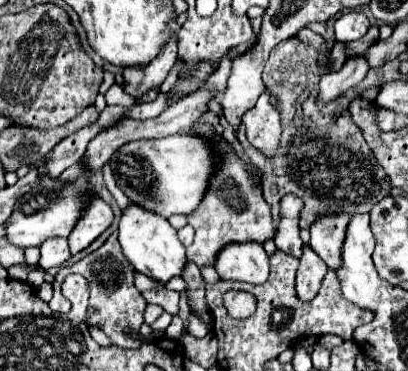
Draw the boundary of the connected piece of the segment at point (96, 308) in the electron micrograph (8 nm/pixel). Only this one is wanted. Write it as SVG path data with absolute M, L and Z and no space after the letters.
M114 231L108 239L106 239L106 243L100 247L100 249L96 249L94 253L90 253L88 257L84 257L84 259L80 259L78 263L74 263L74 265L70 265L70 267L62 267L60 269L60 273L56 275L56 279L54 279L54 283L52 285L56 285L56 281L64 281L64 277L68 275L68 273L82 273L86 279L88 279L88 285L90 285L90 303L88 303L88 325L92 327L92 325L98 325L98 327L102 327L104 329L104 333L110 337L110 341L114 343L114 345L120 345L120 347L130 347L130 349L136 349L138 345L140 345L140 341L138 339L126 339L124 337L124 329L126 327L132 327L134 331L138 331L140 329L140 325L144 323L144 307L146 307L146 299L142 297L142 293L134 287L134 267L130 265L130 261L124 257L124 253L122 253L122 247L120 247L120 243L118 243L118 233Z

